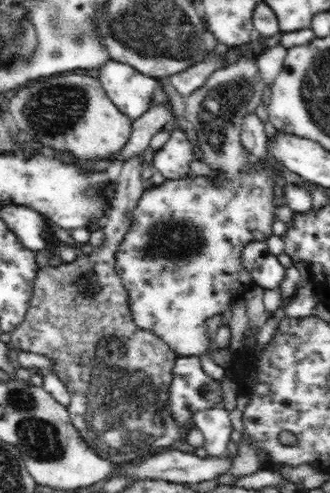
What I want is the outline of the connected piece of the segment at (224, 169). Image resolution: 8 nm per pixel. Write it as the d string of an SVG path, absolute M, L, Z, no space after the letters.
M246 54L237 57L235 63L216 69L202 87L184 97L183 116L196 142L199 158L219 174L217 178L192 176L165 180L159 186L146 189L132 211L132 223L117 252L115 269L128 292L132 319L140 329L151 331L165 341L179 356L208 354L207 320L222 315L253 283L251 274L243 265L245 246L265 241L273 234L272 225L277 219L276 201L279 199L274 195L277 171L271 166L263 169L255 165L240 140L243 119L255 113L255 108L262 102L264 86L256 59Z

